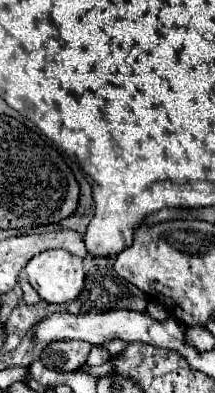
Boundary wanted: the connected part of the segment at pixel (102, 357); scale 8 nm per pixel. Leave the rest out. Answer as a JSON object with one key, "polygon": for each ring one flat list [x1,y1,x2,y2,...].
{"polygon":[[94,347,94,349,90,351,90,355,88,355,88,361,86,361,86,365,88,365,88,367,104,365,108,359,110,359,110,355,108,355,108,353,106,353,102,347]]}

